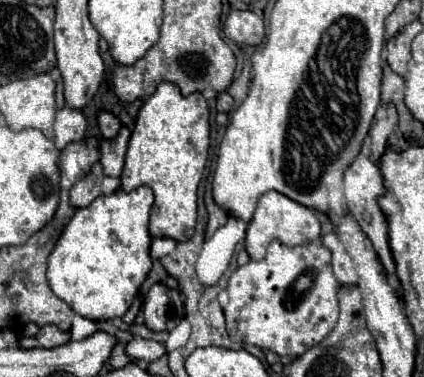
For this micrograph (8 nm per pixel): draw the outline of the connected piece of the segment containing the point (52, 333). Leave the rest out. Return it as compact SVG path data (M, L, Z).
M44 325L44 327L38 331L38 335L20 339L20 341L18 341L18 347L22 347L22 349L34 349L34 347L52 349L52 347L64 345L68 339L70 339L70 333L64 333L64 331L60 331L58 327L54 327L54 325Z

